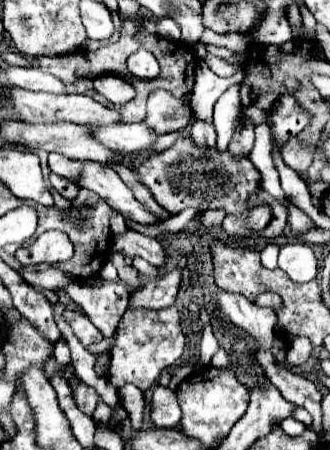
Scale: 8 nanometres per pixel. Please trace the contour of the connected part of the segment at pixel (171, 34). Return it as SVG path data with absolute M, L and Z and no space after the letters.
M161 18L161 20L157 20L157 24L159 24L159 34L161 36L165 36L169 40L179 40L181 38L181 30L179 30L179 26L173 18Z

